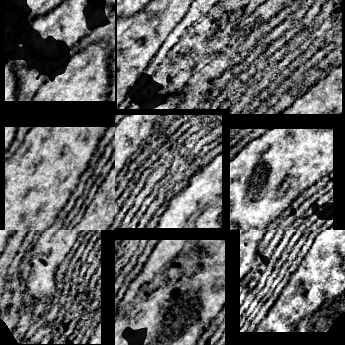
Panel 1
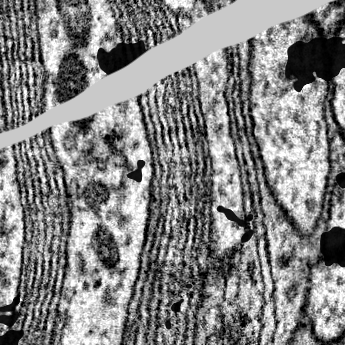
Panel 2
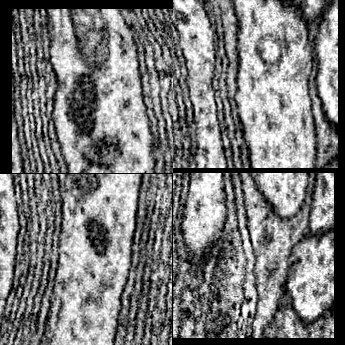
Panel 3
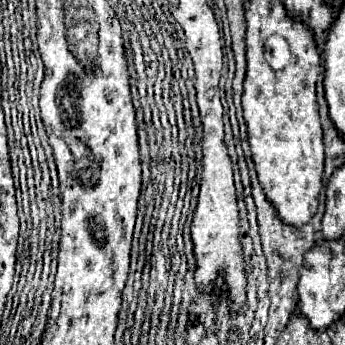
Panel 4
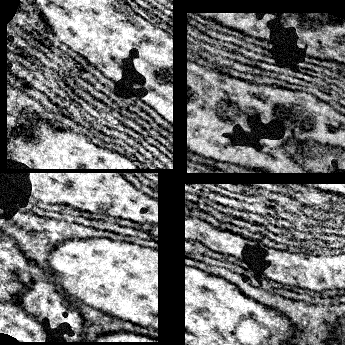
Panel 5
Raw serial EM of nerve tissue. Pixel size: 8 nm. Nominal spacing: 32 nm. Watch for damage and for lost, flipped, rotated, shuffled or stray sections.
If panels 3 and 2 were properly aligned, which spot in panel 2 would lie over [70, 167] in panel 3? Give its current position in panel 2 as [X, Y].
[63, 167]

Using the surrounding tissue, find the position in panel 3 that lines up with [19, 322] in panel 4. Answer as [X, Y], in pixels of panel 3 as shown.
[18, 323]

